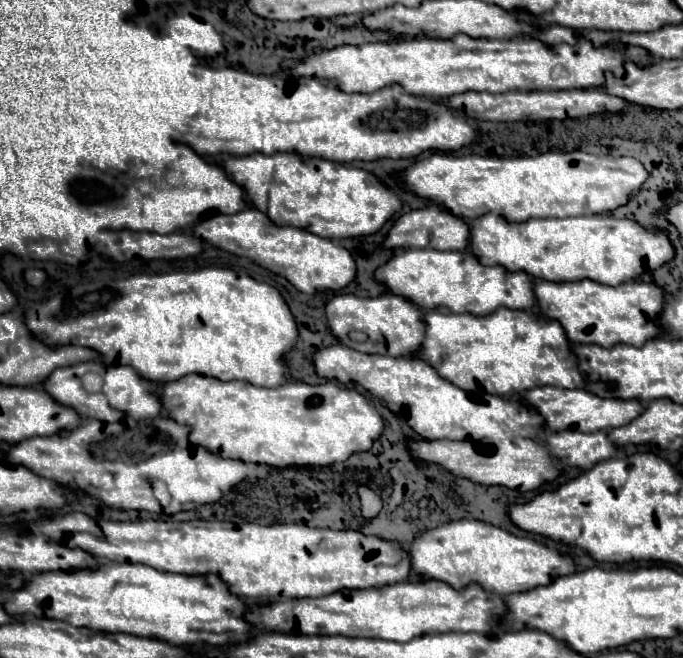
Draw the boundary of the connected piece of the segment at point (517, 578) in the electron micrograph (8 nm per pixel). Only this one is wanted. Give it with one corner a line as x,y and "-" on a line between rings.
457,520
443,524
441,528
431,528
425,536
417,536
417,540
409,544
407,552
413,576
445,580
445,584
453,584
453,588
477,580
481,588
489,588
489,592
497,592
499,596
549,586
557,576
575,572
571,556
561,556
531,538
517,538
507,530
479,520

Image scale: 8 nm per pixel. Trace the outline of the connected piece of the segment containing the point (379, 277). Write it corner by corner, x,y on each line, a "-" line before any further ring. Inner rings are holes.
431,248
404,250
389,258
375,270
375,280
385,284
389,292
405,296
421,310
435,310
441,314
473,314
487,316
499,306
513,310
529,310
535,306
531,278
525,272
507,272
503,266
483,266
467,252
437,252

